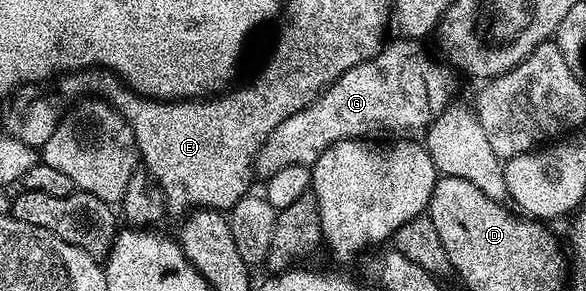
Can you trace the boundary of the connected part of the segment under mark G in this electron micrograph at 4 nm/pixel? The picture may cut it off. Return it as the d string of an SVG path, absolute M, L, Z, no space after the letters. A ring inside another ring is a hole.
M397 37L396 42L389 41L385 46L382 47L378 56L372 57L368 61L363 61L362 64L355 65L354 68L350 68L349 72L344 72L341 77L330 85L315 99L307 108L299 110L294 115L287 117L282 124L278 124L278 127L274 128L273 132L270 132L270 136L266 138L265 144L262 144L262 148L259 149L258 156L255 158L255 164L253 166L253 171L255 175L262 180L267 180L269 178L275 177L282 168L286 166L311 166L316 162L318 156L334 145L334 143L341 142L344 139L354 138L361 139L367 137L370 132L378 132L380 130L420 130L423 131L425 128L432 125L434 119L438 116L442 116L442 112L450 105L453 105L454 98L452 98L452 93L455 92L456 86L452 83L453 71L449 69L443 61L435 62L430 55L424 51L425 43L420 40L413 40L411 38L401 38Z

